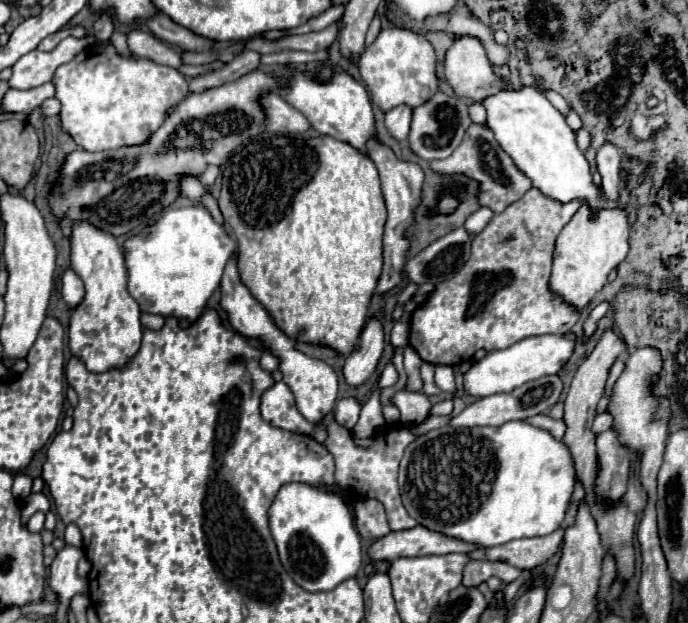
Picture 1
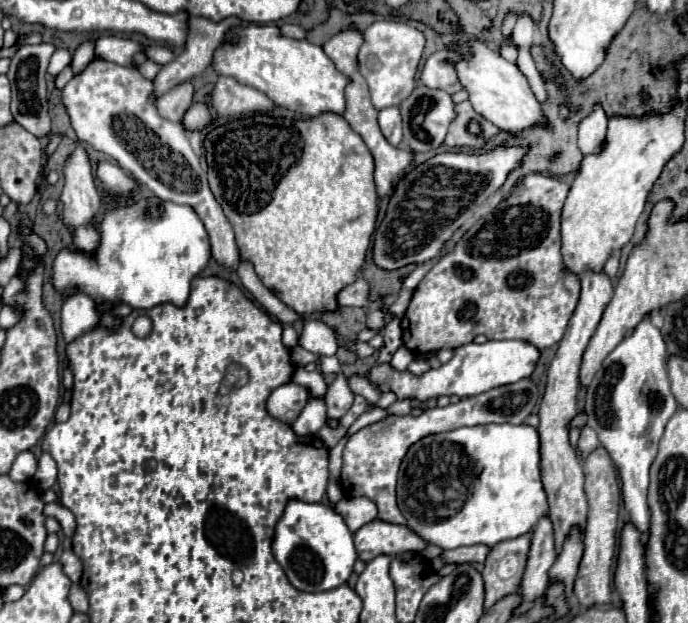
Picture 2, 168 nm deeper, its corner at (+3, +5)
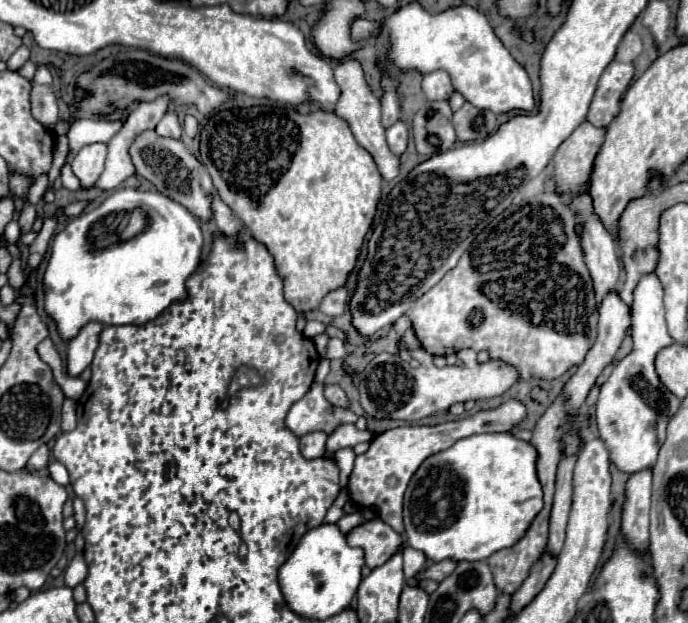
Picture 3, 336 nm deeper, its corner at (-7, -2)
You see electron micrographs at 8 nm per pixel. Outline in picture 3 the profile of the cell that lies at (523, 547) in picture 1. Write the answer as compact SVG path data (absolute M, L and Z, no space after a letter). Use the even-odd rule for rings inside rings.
M443 560L443 562L437 562L437 564L429 564L429 566L427 566L423 572L419 572L415 578L417 578L417 580L429 578L429 580L441 582L441 580L445 580L445 578L455 570L455 566L457 566L457 562L453 562L453 560Z

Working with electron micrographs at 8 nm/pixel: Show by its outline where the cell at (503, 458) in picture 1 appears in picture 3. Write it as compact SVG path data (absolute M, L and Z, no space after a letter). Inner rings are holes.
M473 434L451 448L429 456L413 474L403 506L407 544L421 550L431 562L487 560L493 552L513 546L543 508L543 492L537 480L537 450L511 434Z

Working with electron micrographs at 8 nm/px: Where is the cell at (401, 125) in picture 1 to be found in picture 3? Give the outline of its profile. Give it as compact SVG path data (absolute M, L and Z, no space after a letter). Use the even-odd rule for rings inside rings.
M403 122L393 124L391 128L387 128L387 144L391 148L391 152L395 152L395 156L401 156L407 148L407 128Z

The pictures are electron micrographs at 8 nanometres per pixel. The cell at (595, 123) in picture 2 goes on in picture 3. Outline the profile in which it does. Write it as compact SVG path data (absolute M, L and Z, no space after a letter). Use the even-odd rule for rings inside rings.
M613 60L603 72L589 104L587 120L595 126L609 126L619 112L619 102L633 80L633 64Z

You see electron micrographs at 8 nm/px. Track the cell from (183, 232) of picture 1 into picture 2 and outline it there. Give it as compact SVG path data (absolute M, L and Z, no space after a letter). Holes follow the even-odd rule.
M141 197L129 207L107 211L99 231L101 243L95 257L79 251L57 255L53 283L63 293L73 293L73 287L79 287L93 301L127 303L133 309L151 309L161 303L183 307L189 299L191 281L205 271L211 259L209 235L191 205Z

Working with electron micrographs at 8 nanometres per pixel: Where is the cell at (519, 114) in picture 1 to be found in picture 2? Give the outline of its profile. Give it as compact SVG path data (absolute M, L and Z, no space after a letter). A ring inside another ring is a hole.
M473 41L471 45L471 57L459 61L457 67L457 75L459 81L463 83L463 87L469 93L469 101L473 105L473 109L485 117L489 123L493 123L497 129L507 131L511 135L517 135L519 131L527 129L527 127L547 127L549 119L545 117L541 103L535 99L525 75L517 69L517 65L505 61L497 51L489 49L487 45Z

